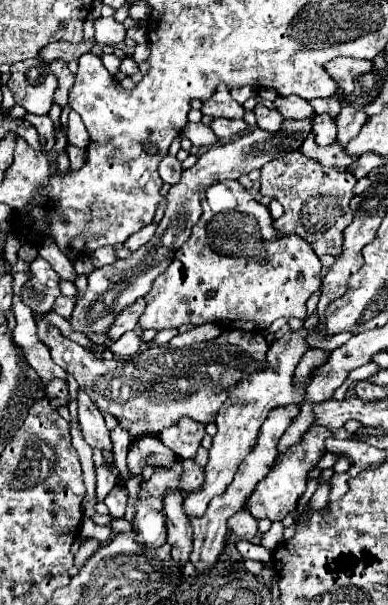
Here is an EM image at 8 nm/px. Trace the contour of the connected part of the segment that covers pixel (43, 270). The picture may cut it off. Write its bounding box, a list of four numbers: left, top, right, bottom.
[21,257,61,313]

